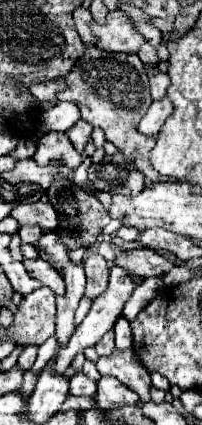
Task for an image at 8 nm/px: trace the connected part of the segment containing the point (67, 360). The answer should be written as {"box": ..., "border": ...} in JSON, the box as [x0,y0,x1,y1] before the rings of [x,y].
{"box":[54,266,136,374],"border":[[[114,266],[112,272],[110,272],[110,282],[108,282],[106,292],[94,300],[94,304],[92,304],[88,316],[84,318],[84,322],[82,322],[82,324],[76,328],[76,332],[72,334],[68,346],[60,350],[60,356],[58,356],[56,364],[54,364],[54,370],[56,370],[58,374],[62,374],[62,372],[72,364],[72,358],[74,358],[78,352],[84,352],[86,348],[96,346],[98,340],[100,340],[108,330],[114,328],[114,324],[116,324],[116,320],[122,316],[122,308],[124,308],[124,304],[128,302],[128,298],[130,298],[130,294],[132,294],[134,288],[136,288],[136,284],[134,284],[132,278],[126,274],[126,270]]]}

